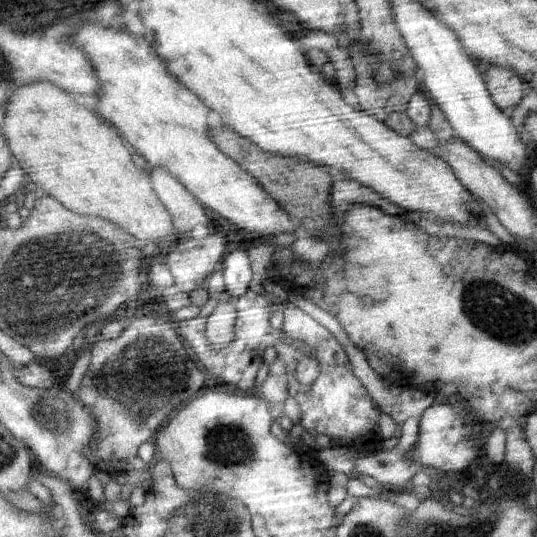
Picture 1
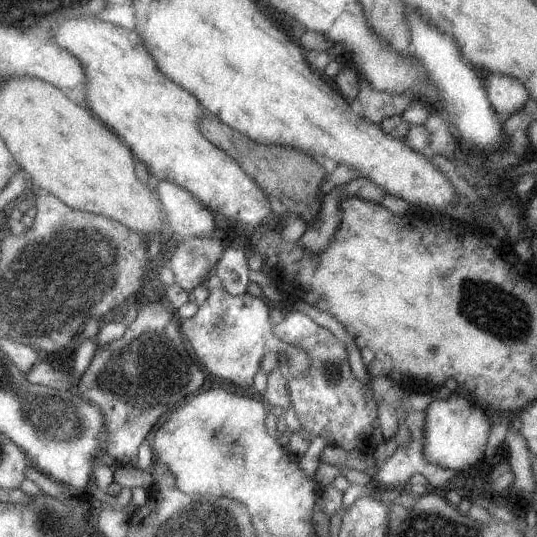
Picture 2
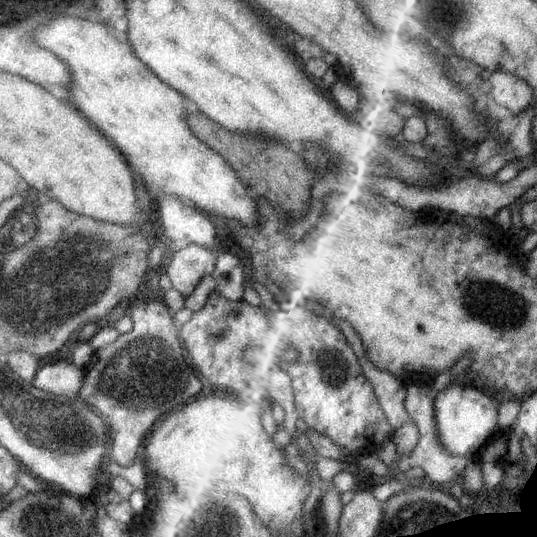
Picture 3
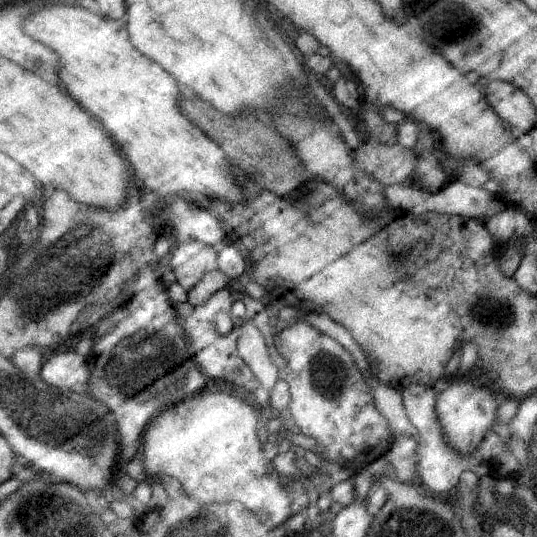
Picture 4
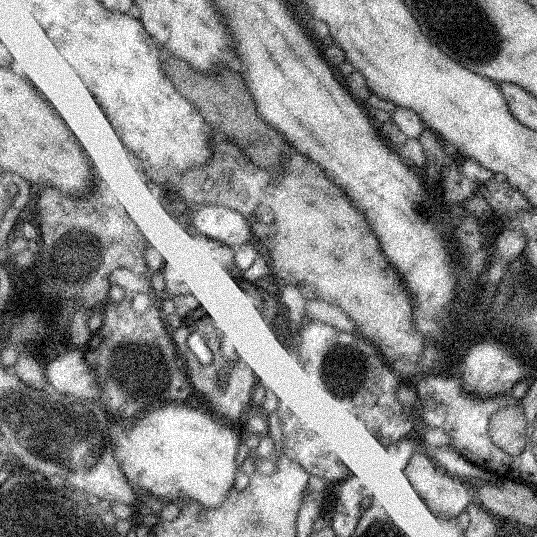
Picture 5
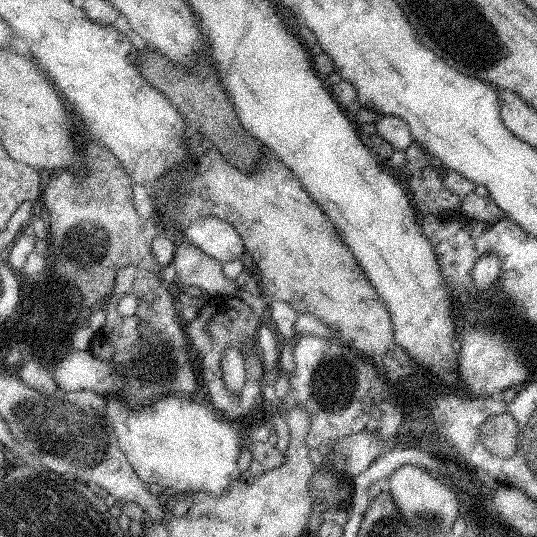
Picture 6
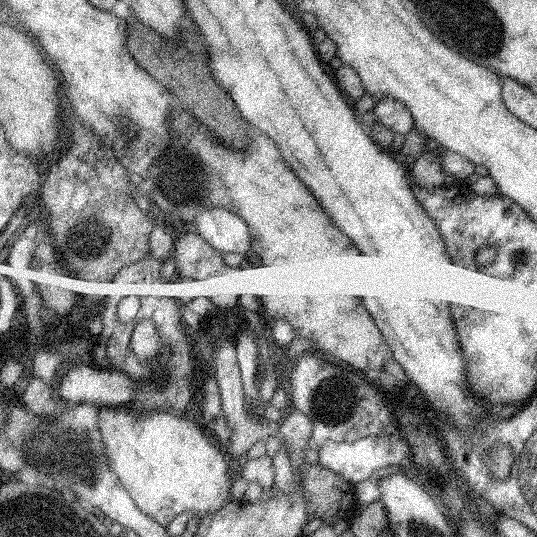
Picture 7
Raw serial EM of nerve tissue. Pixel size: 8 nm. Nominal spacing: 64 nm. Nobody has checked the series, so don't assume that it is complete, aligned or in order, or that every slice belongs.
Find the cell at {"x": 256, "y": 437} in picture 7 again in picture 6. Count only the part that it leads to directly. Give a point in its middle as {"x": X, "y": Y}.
{"x": 234, "y": 366}

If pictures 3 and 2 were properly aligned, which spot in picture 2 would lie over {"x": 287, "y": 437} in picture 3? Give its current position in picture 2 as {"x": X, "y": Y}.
{"x": 284, "y": 443}

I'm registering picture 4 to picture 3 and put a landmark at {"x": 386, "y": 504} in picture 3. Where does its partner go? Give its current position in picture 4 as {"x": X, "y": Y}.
{"x": 383, "y": 510}

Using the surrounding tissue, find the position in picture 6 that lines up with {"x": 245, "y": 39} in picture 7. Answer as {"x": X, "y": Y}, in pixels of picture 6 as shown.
{"x": 244, "y": 49}

